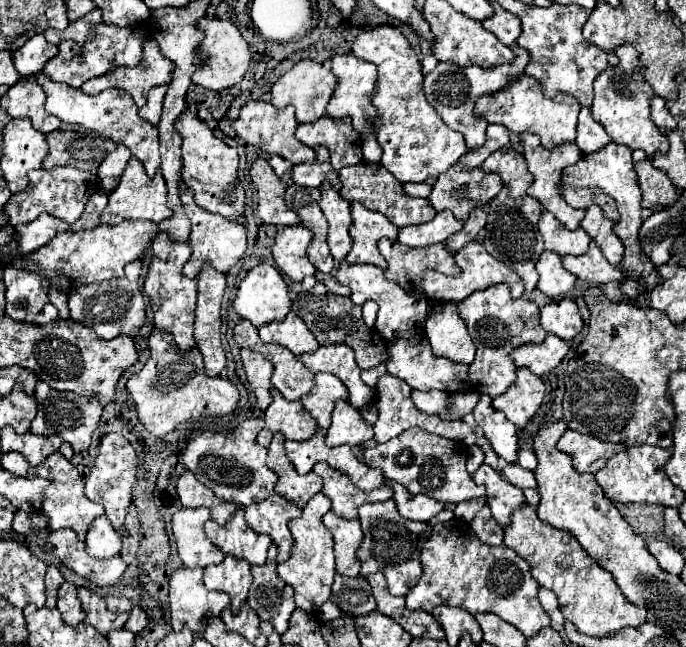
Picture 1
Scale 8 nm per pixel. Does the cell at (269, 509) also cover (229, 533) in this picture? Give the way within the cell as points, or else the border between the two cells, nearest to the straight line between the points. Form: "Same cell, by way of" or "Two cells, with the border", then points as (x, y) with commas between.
Two cells, with the border (245, 507), (245, 519), (246, 522), (248, 522), (248, 526), (251, 526), (252, 530), (255, 530), (257, 533), (267, 534), (272, 539), (272, 543)

